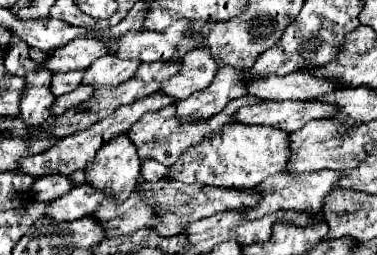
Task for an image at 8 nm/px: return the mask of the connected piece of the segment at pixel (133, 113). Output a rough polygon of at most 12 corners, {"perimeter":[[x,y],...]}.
{"perimeter":[[153,93],[19,161],[21,173],[69,177],[143,113],[173,105]]}

